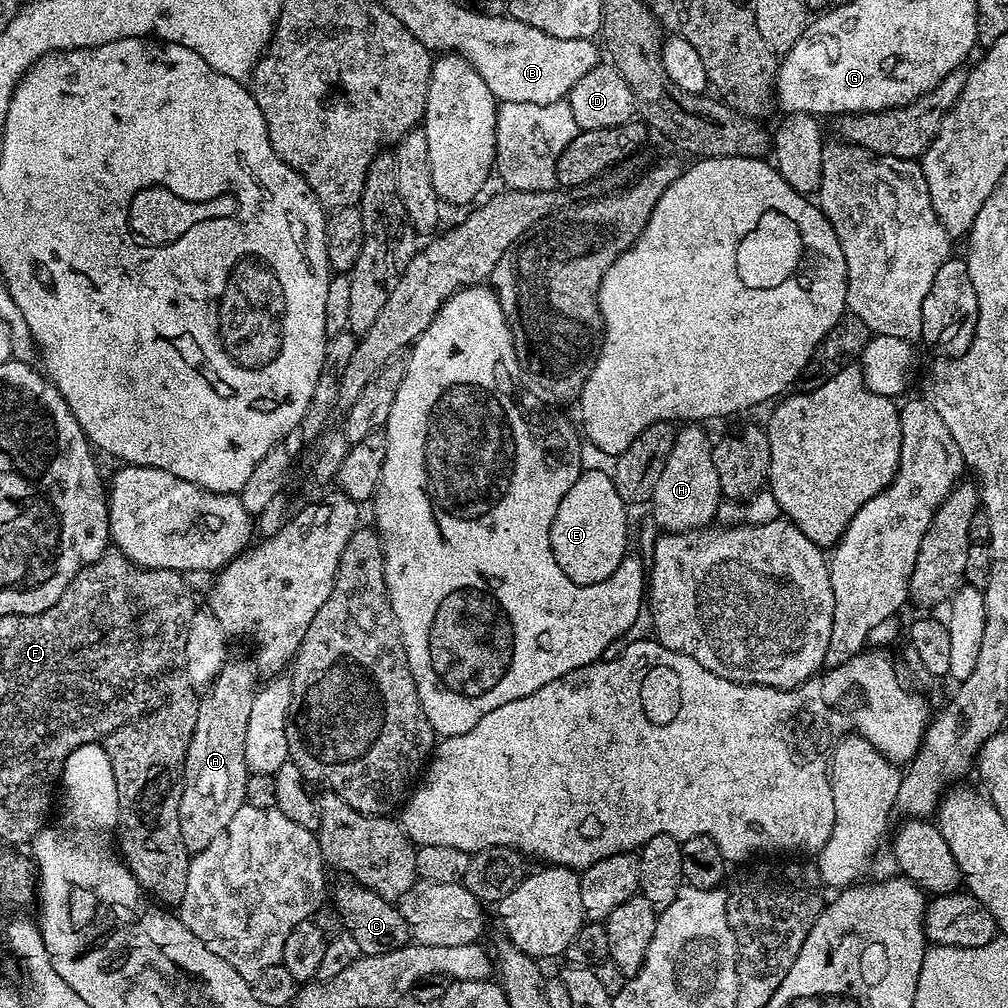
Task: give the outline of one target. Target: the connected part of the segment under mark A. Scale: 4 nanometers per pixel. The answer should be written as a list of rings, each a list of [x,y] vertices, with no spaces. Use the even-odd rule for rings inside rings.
[[[229,659],[200,700],[194,734],[184,759],[184,789],[178,806],[182,842],[190,854],[206,850],[245,804],[250,775],[246,762],[246,726],[256,697],[256,676],[258,669],[251,659]]]

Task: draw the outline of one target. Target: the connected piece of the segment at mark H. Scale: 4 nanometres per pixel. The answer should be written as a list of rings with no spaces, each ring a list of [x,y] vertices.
[[[688,422],[677,431],[674,450],[666,458],[666,470],[662,470],[658,486],[654,486],[652,516],[665,533],[700,532],[716,520],[716,511],[722,506],[718,470],[712,457],[713,441],[700,428],[703,427],[699,423]]]

